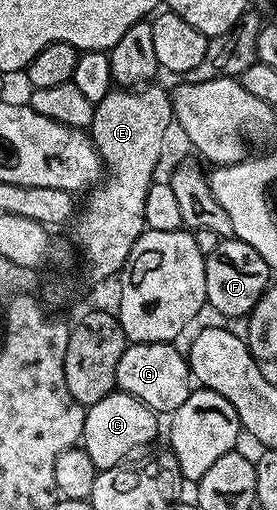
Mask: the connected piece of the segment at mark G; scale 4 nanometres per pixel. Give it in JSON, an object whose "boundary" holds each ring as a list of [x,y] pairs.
{"boundary":[[[130,343],[116,365],[117,390],[136,397],[156,413],[172,413],[188,401],[192,390],[192,376],[187,356],[168,343]]]}

